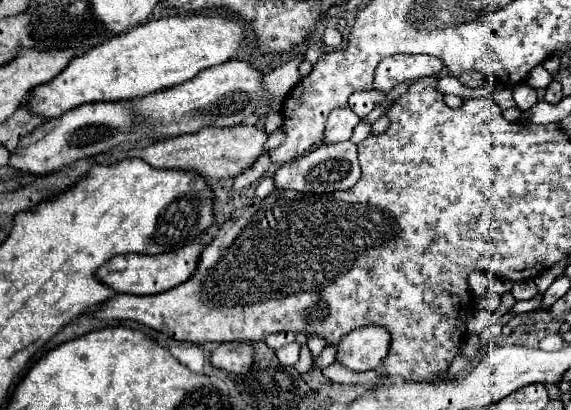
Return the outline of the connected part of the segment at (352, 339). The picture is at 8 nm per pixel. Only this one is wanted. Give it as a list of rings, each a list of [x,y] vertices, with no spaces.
[[[365,326],[343,336],[337,346],[337,362],[353,372],[367,372],[381,366],[389,350],[389,332],[381,326]]]

